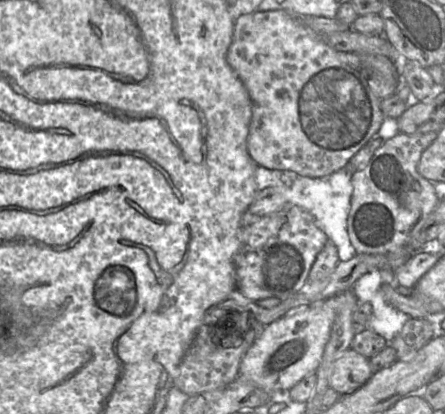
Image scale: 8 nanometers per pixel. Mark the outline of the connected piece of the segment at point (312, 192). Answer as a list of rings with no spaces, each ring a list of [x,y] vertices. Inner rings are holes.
[[[257,166],[255,179],[258,190],[268,187],[280,187],[289,205],[307,210],[314,218],[315,225],[328,237],[338,250],[339,261],[345,262],[356,255],[347,232],[347,218],[351,207],[353,187],[352,174],[339,170],[326,177],[309,178],[289,170],[268,169]]]

